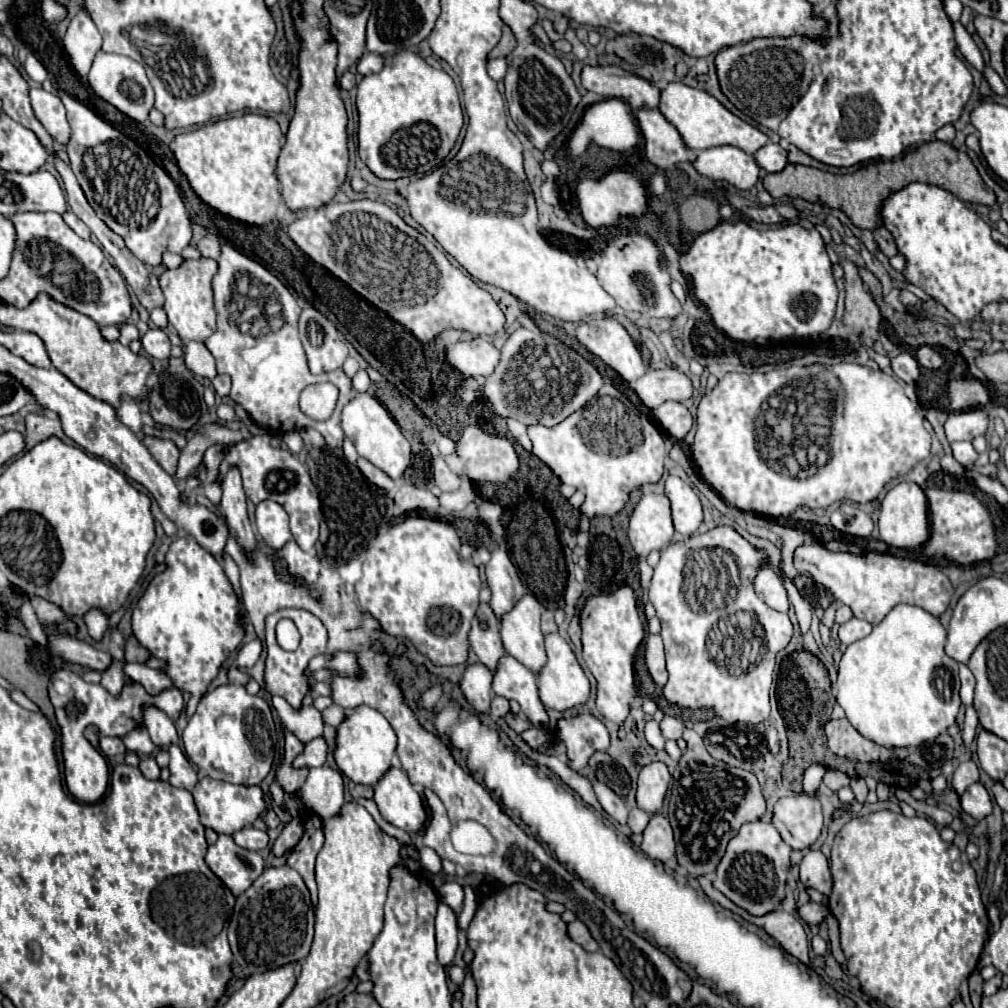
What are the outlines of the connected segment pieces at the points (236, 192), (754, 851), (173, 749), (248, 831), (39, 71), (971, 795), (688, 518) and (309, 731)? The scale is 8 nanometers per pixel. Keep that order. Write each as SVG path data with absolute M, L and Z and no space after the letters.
M247 113L177 135L173 153L179 171L205 205L225 217L261 227L275 219L281 205L279 179L275 177L281 139L283 133L275 119Z
M751 821L745 823L739 833L729 841L727 853L717 867L715 889L719 889L725 897L729 897L735 905L743 907L751 915L765 915L781 903L785 895L785 881L789 863L791 847L779 837L779 831L765 821Z
M169 745L167 751L169 751L169 755L171 755L171 763L169 763L171 777L169 777L169 783L171 783L173 787L191 791L191 789L195 787L195 783L197 783L197 773L195 773L195 769L193 769L191 763L187 761L187 757L185 757L183 751L179 749L179 745Z
M243 827L243 829L239 829L239 831L233 833L233 841L235 841L239 847L251 849L251 851L259 851L259 849L267 847L269 837L267 837L267 833L261 831L261 829Z
M29 53L29 55L27 55L25 71L27 71L27 75L29 75L33 81L37 81L37 83L43 83L43 81L47 79L47 71L45 71L45 67L35 59L35 55L33 55L33 53Z
M977 781L973 783L963 795L961 795L961 805L963 809L977 821L985 819L987 815L991 815L993 811L993 801L991 795L987 793L987 789Z
M669 475L665 481L665 495L671 501L675 531L681 535L693 535L703 521L701 501L695 491L679 477Z
M275 695L273 697L273 707L277 711L277 715L281 717L283 725L293 731L303 743L309 743L311 739L319 737L323 733L323 719L321 713L311 705L311 707L301 707L301 709L293 709L283 697Z

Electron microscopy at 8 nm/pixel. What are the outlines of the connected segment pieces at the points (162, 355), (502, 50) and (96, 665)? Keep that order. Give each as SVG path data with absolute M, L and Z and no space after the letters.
M149 329L145 333L145 337L141 339L141 343L143 343L143 349L147 351L147 355L151 355L155 359L169 359L171 341L161 329Z
M503 27L503 37L501 37L501 41L495 45L495 49L489 53L489 59L507 57L507 55L515 49L515 45L517 45L517 41L515 41L511 29L509 29L509 27Z
M49 637L53 649L65 659L65 661L71 661L71 663L79 663L79 665L85 665L89 669L95 669L95 671L105 671L107 665L111 665L113 657L105 651L97 651L95 647L83 643L83 641L77 641L77 639L69 639L69 637Z

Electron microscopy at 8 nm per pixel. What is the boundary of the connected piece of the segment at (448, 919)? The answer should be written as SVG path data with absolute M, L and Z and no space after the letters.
M441 903L435 921L435 935L437 935L437 959L443 967L447 967L453 961L457 951L459 931L455 919L457 919L455 913L445 903Z

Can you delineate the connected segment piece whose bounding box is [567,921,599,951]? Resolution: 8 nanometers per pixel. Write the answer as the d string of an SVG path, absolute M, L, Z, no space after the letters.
M571 921L571 923L567 923L567 935L569 935L575 943L579 943L583 949L587 949L587 951L597 951L597 949L599 949L597 941L591 937L589 929L587 929L581 921Z

